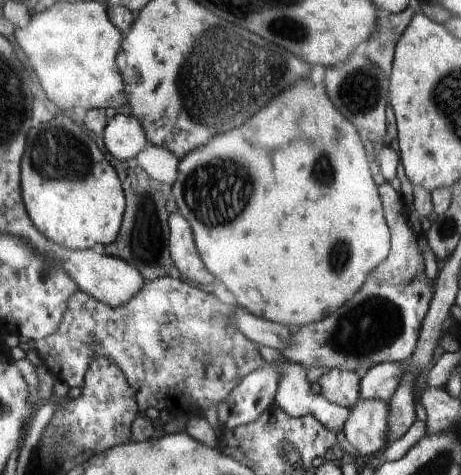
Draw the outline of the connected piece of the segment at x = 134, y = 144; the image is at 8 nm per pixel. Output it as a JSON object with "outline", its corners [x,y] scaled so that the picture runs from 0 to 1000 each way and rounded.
{"outline":[[[258,234],[249,248],[234,253],[223,278],[230,312],[258,339],[295,333],[325,303],[302,251],[278,236]]]}

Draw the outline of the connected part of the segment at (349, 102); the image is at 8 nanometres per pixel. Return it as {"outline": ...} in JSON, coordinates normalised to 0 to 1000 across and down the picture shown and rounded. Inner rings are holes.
{"outline":[[[785,107],[764,114],[746,133],[729,141],[707,141],[707,189],[720,219],[774,274],[787,299],[803,295],[813,305],[831,297],[842,265],[837,225],[844,217],[844,164]]]}

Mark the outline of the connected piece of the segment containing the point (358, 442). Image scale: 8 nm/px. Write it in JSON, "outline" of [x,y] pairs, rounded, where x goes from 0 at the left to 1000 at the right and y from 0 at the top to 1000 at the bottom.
{"outline":[[[779,838],[757,857],[742,909],[785,960],[816,956],[839,933],[844,867],[842,846],[820,840]]]}

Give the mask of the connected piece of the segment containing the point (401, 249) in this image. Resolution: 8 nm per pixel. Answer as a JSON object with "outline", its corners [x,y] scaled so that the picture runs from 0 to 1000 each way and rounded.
{"outline":[[[835,381],[820,394],[820,404],[826,417],[826,432],[831,434],[831,448],[835,455],[835,469],[844,480],[846,522],[842,539],[811,566],[809,581],[818,585],[824,596],[855,596],[859,600],[894,594],[907,579],[920,575],[920,541],[915,528],[907,520],[907,505],[898,505],[896,488],[885,480],[885,463],[872,434],[872,413],[868,402],[855,398],[848,385]]]}

